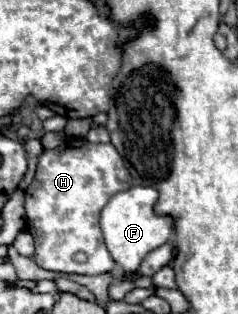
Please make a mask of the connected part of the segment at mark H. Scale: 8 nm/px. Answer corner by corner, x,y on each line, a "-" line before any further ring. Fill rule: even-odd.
67,138
61,146
53,150
43,150
37,162
37,172
29,188
25,190
25,210
27,210
27,230
33,234
35,240
35,262
53,272
63,274
105,274
111,272
115,260
105,248
103,234
99,228
99,212
109,202
109,198
121,190
133,186
133,178
119,156
117,148
107,144
93,144
83,138

